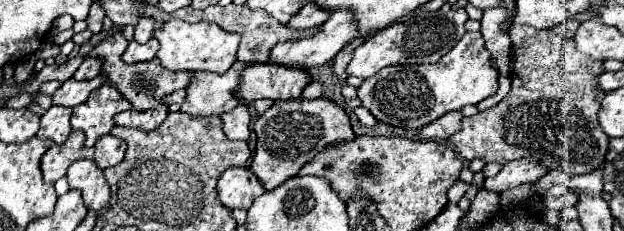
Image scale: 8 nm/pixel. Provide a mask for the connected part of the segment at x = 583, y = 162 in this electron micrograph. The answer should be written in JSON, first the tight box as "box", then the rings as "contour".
{"box":[448,18,608,176],"contour":[[[576,18],[552,30],[512,26],[512,90],[496,106],[464,118],[462,130],[448,140],[462,158],[484,158],[484,162],[506,164],[532,156],[542,166],[550,170],[562,166],[572,176],[602,166],[608,136],[598,124],[600,102],[604,98],[598,76],[604,72],[604,62],[578,52],[574,42],[578,26]]]}

